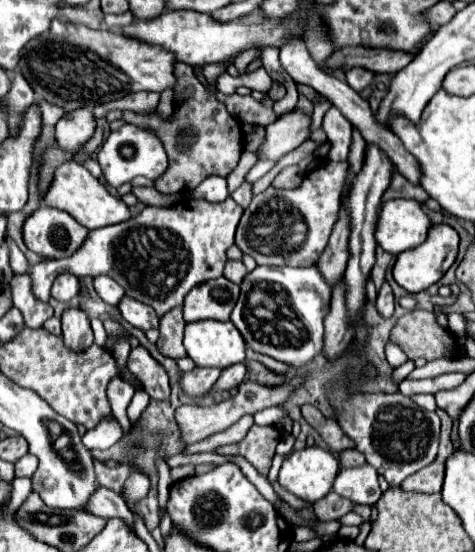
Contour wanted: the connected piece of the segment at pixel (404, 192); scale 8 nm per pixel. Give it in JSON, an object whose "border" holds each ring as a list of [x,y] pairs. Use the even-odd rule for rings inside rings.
{"border":[[[394,172],[392,184],[390,184],[388,192],[384,194],[384,202],[386,202],[388,198],[392,198],[392,196],[396,196],[396,198],[414,198],[414,200],[418,200],[418,202],[426,202],[426,200],[430,198],[430,196],[424,192],[422,186],[410,184],[410,182],[404,180],[404,176],[400,176],[398,172]],[[392,192],[394,192],[394,194],[392,194]]]}

